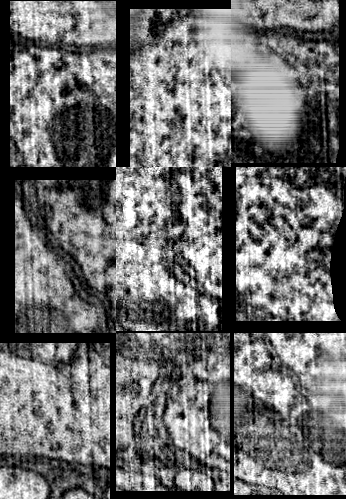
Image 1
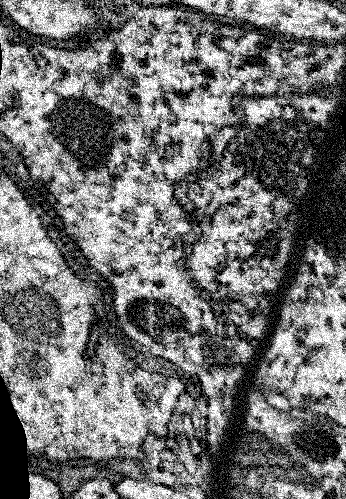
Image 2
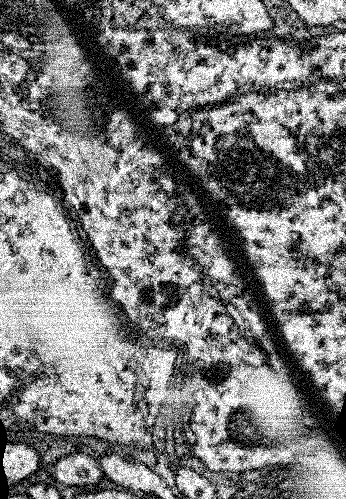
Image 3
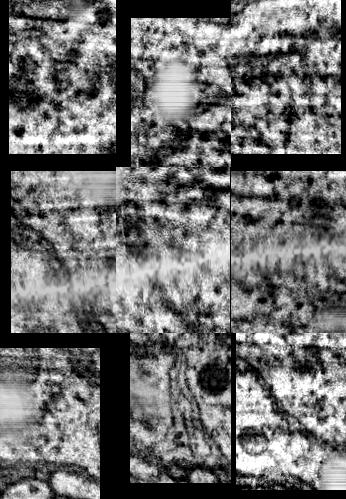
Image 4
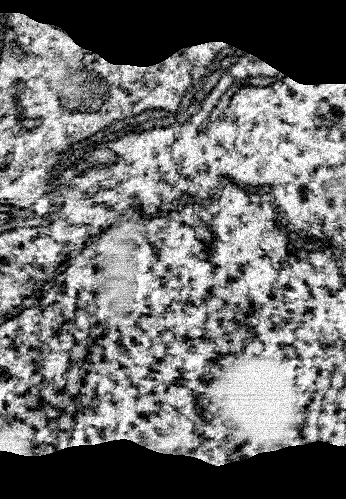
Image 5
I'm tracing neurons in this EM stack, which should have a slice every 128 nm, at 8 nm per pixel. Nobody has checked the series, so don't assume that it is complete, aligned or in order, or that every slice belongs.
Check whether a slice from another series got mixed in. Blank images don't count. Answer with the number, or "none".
none

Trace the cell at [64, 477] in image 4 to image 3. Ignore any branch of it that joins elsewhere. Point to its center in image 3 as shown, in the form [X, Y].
[138, 478]

